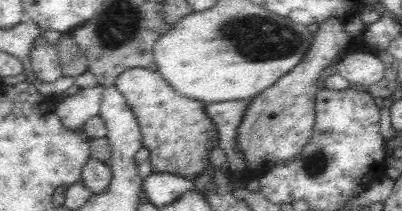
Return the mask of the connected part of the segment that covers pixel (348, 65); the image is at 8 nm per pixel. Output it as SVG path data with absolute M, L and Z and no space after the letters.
M348 51L340 60L337 73L352 85L365 85L368 88L384 79L385 67L378 59L377 53L357 53Z

